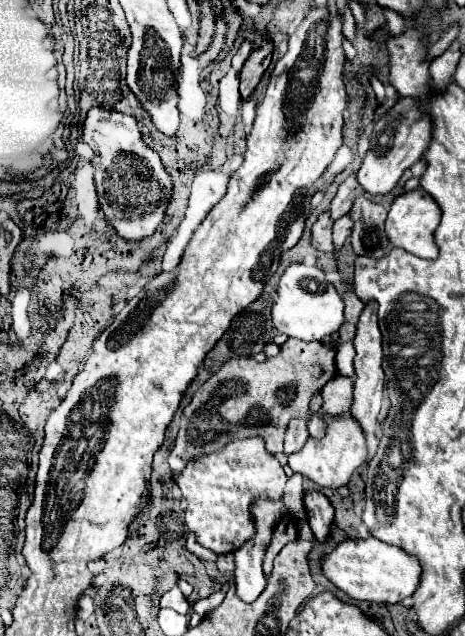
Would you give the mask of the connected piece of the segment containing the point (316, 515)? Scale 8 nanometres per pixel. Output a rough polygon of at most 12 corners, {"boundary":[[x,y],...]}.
{"boundary":[[319,491],[305,493],[315,537],[325,543],[333,529],[333,507]]}

